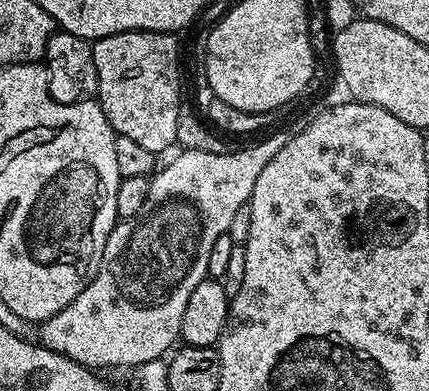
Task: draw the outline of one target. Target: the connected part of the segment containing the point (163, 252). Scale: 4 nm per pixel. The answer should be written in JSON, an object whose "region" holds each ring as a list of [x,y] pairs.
{"region":[[[275,134],[248,150],[235,148],[225,155],[186,149],[179,152],[163,171],[160,169],[150,179],[141,212],[132,218],[116,221],[94,278],[73,304],[61,308],[57,316],[42,322],[37,330],[38,341],[53,352],[96,372],[102,371],[102,366],[142,368],[148,362],[160,361],[180,341],[181,316],[185,316],[193,288],[207,277],[213,244],[217,244],[219,237],[227,232],[237,210],[250,203],[253,184],[257,184],[261,168],[277,156],[284,141],[284,135]]]}

